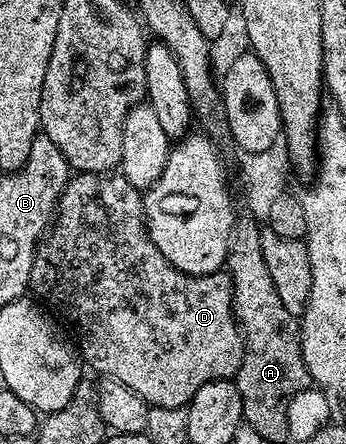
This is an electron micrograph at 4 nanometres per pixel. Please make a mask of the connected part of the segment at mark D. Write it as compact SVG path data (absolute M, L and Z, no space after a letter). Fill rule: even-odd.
M76 172L69 179L57 203L56 215L46 235L36 248L36 257L30 270L30 288L33 293L37 292L35 295L49 309L57 308L76 327L76 332L80 335L78 352L87 367L89 364L94 371L101 372L99 374L101 377L122 382L122 386L130 386L130 390L134 390L134 394L138 394L153 408L158 406L183 408L194 398L194 394L198 394L198 390L202 390L202 386L206 386L206 382L232 380L242 366L244 337L239 324L236 323L236 312L232 309L232 279L224 270L205 276L191 276L170 266L170 262L166 262L166 258L162 258L162 250L158 250L158 246L154 246L148 233L148 227L144 221L144 198L141 189L130 186L130 182L122 174Z

